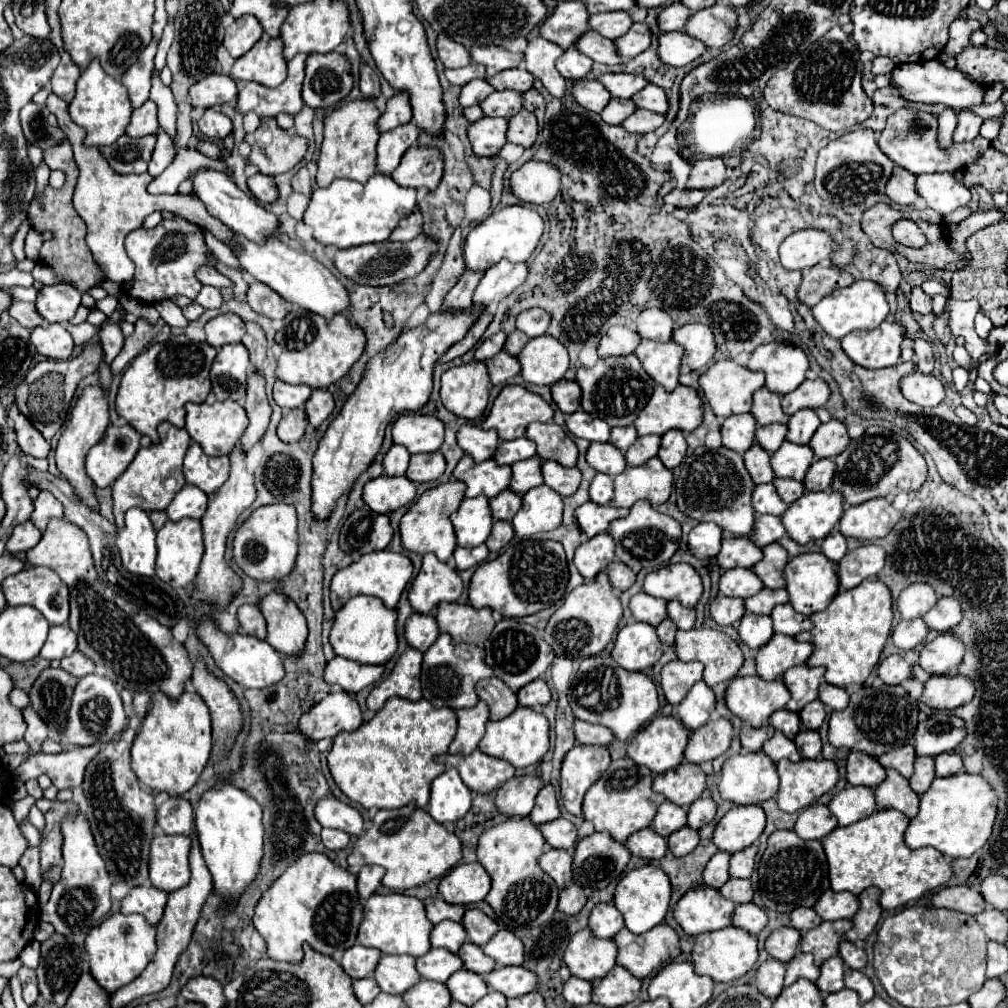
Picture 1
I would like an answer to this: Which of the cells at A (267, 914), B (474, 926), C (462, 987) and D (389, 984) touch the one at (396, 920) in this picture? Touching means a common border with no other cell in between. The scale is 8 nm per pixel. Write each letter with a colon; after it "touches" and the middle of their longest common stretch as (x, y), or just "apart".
A: touches (360, 922)
B: apart
C: apart
D: touches (400, 953)

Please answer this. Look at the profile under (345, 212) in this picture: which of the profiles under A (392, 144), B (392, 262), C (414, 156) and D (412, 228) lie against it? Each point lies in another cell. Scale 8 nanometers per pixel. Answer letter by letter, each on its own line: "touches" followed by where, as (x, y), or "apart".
A: touches (383, 174)
B: touches (365, 244)
C: touches (400, 184)
D: touches (399, 221)

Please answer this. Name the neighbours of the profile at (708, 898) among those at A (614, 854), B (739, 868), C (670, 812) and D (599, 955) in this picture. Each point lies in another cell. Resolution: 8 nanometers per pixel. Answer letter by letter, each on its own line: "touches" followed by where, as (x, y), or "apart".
A: apart
B: apart
C: apart
D: apart

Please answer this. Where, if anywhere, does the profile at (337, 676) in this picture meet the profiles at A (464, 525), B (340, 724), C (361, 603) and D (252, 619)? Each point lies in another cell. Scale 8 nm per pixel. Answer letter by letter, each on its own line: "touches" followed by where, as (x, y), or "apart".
A: apart
B: touches (347, 692)
C: touches (358, 662)
D: apart

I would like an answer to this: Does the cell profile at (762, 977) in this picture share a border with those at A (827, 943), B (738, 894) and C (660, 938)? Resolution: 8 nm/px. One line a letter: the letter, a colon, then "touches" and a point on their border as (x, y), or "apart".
A: apart
B: apart
C: apart

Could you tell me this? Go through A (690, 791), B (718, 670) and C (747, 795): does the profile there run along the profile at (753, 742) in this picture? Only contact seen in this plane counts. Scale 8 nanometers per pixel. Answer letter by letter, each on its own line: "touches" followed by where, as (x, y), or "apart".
A: apart
B: apart
C: touches (752, 751)

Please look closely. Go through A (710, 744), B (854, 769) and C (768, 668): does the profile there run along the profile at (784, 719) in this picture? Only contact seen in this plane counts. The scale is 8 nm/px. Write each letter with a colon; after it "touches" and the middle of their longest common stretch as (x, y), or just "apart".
A: apart
B: apart
C: apart

